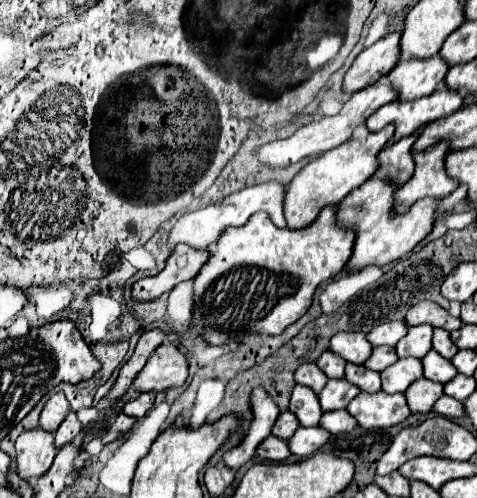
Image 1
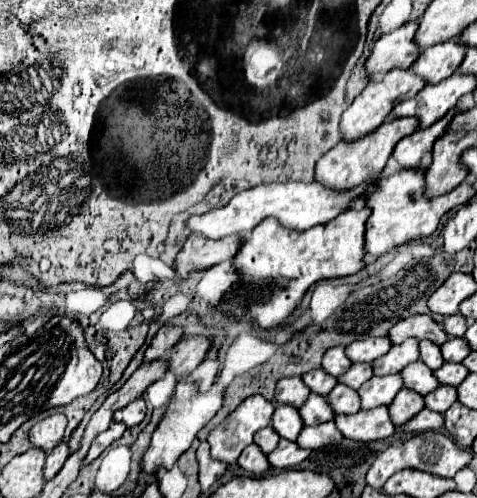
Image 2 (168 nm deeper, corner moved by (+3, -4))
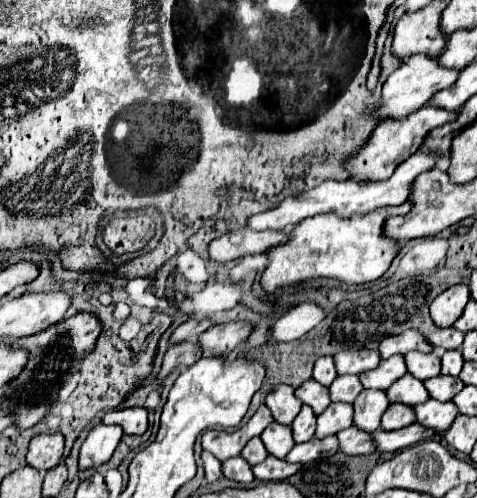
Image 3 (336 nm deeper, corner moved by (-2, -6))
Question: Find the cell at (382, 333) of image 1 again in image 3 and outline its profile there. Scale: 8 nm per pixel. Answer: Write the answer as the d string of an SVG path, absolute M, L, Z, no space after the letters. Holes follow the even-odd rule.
M343 350L337 352L333 356L335 360L335 370L337 376L345 376L345 374L363 374L367 370L377 368L377 364L381 362L377 350Z

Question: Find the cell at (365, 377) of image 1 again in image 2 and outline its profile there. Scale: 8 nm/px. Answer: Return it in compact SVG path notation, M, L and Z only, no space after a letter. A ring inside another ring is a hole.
M336 384L334 390L326 396L330 400L330 406L334 408L334 414L354 414L360 410L360 394L358 390L346 386L346 384Z

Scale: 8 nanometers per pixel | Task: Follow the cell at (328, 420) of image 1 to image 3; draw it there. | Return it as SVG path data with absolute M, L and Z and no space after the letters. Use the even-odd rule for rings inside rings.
M335 436L331 438L323 438L323 440L309 440L309 442L303 442L303 444L295 444L293 450L285 456L287 462L293 462L293 464L307 464L307 462L313 462L313 460L319 460L319 458L327 458L331 454L335 454L339 450L339 442Z

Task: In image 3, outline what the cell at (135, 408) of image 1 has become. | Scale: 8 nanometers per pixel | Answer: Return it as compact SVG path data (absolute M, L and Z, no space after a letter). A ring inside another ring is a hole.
M145 408L111 410L101 418L101 424L115 424L123 428L123 434L141 436L147 430L147 410Z

